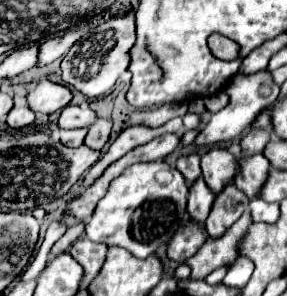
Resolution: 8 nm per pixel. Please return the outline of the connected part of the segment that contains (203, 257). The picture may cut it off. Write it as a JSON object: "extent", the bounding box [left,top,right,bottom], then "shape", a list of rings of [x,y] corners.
{"extent":[188,212,252,280],"shape":[[[244,212],[242,218],[230,230],[226,230],[224,236],[220,236],[216,240],[208,240],[196,252],[196,256],[192,256],[188,260],[188,264],[192,268],[192,280],[204,280],[206,274],[210,274],[212,270],[234,262],[236,260],[236,244],[240,240],[240,236],[244,236],[244,232],[250,224],[252,224],[252,220],[250,220],[248,212]]]}

